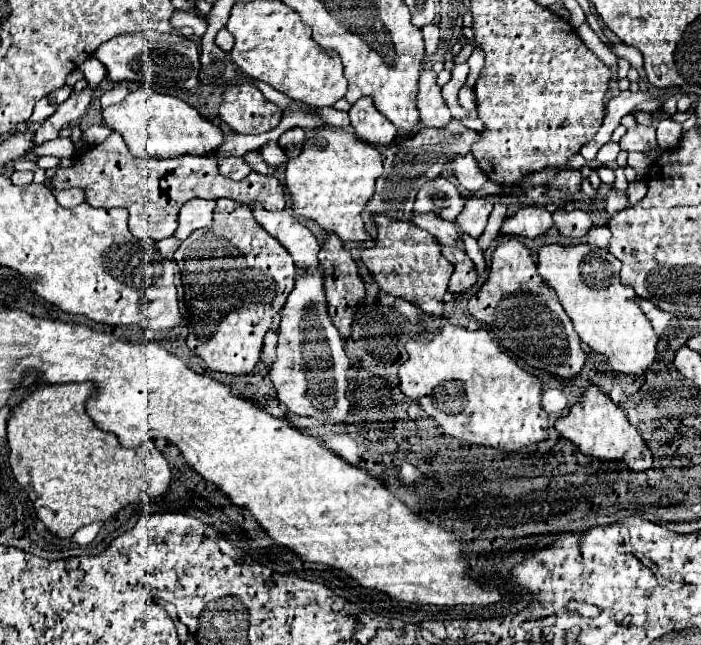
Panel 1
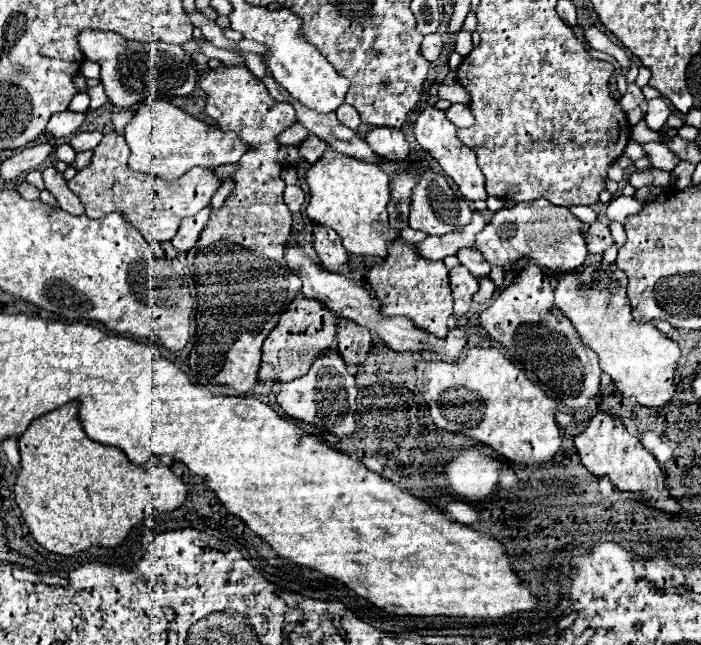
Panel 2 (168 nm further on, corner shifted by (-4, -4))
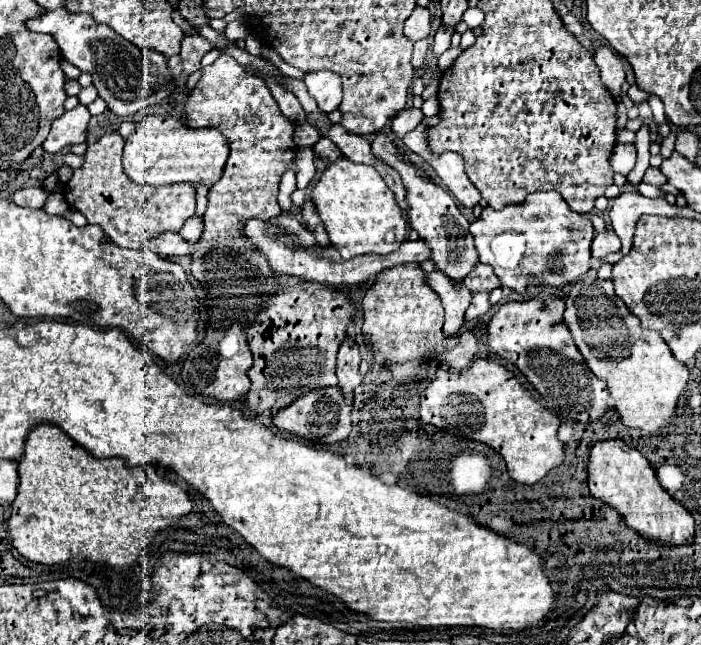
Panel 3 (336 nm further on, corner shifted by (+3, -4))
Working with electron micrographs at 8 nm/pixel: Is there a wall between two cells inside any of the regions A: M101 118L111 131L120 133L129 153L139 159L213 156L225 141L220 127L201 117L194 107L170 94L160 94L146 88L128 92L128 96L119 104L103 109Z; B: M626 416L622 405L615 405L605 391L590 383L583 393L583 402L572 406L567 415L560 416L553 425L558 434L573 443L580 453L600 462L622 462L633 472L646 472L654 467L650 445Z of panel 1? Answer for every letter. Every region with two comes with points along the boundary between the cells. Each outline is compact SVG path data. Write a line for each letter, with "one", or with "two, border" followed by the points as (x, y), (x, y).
A: one
B: one

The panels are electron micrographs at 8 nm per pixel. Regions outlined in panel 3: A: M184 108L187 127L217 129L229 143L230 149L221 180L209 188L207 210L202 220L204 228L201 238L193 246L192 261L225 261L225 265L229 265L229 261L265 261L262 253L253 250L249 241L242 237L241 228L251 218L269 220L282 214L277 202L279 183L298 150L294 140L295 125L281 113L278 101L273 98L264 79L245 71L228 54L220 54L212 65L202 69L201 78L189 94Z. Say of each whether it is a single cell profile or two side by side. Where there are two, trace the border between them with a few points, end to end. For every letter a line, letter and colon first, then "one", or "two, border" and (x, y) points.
A: one

